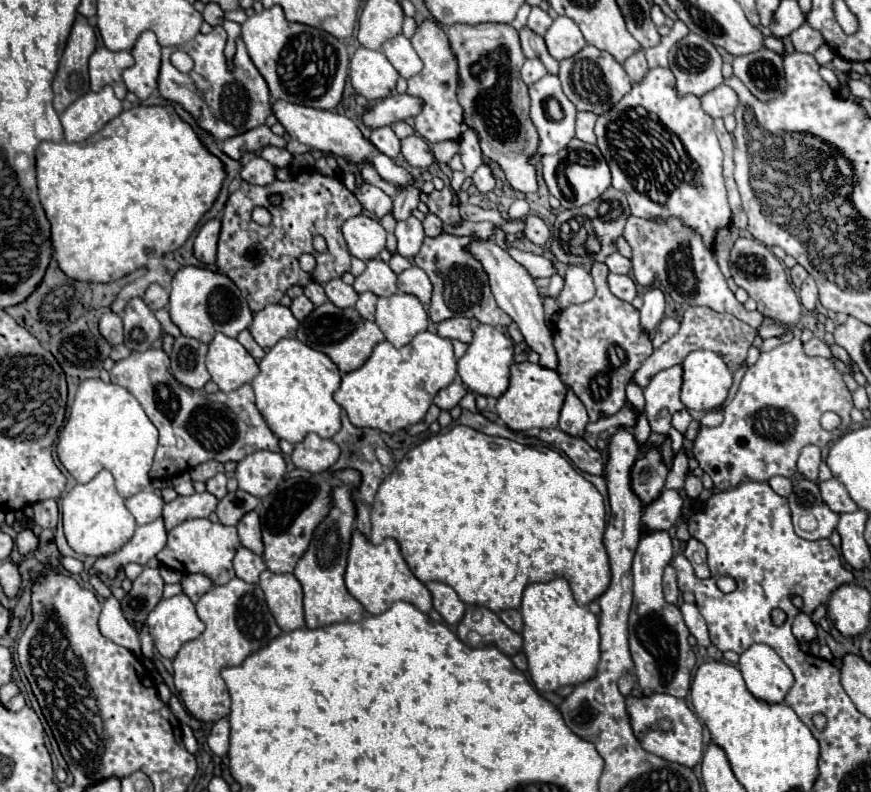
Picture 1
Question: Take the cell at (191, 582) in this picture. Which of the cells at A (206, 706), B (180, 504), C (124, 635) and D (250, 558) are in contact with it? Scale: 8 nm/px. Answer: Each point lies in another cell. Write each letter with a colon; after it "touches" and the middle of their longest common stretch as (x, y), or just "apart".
A: touches (203, 594)
B: apart
C: apart
D: apart

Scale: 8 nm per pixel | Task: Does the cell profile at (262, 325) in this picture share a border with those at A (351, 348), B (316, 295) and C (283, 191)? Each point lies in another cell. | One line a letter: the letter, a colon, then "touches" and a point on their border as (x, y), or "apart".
A: touches (297, 329)
B: apart
C: touches (265, 306)

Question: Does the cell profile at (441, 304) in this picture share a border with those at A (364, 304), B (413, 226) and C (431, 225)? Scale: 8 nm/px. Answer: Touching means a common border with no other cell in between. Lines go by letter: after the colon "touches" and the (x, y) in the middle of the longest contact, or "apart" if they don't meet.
A: apart
B: touches (419, 248)
C: touches (433, 236)

